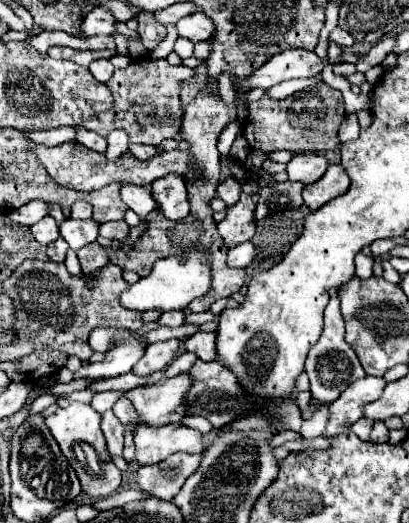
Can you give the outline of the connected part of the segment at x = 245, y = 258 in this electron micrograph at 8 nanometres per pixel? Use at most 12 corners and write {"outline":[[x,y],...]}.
{"outline":[[247,241],[229,251],[227,265],[243,269],[255,257]]}

